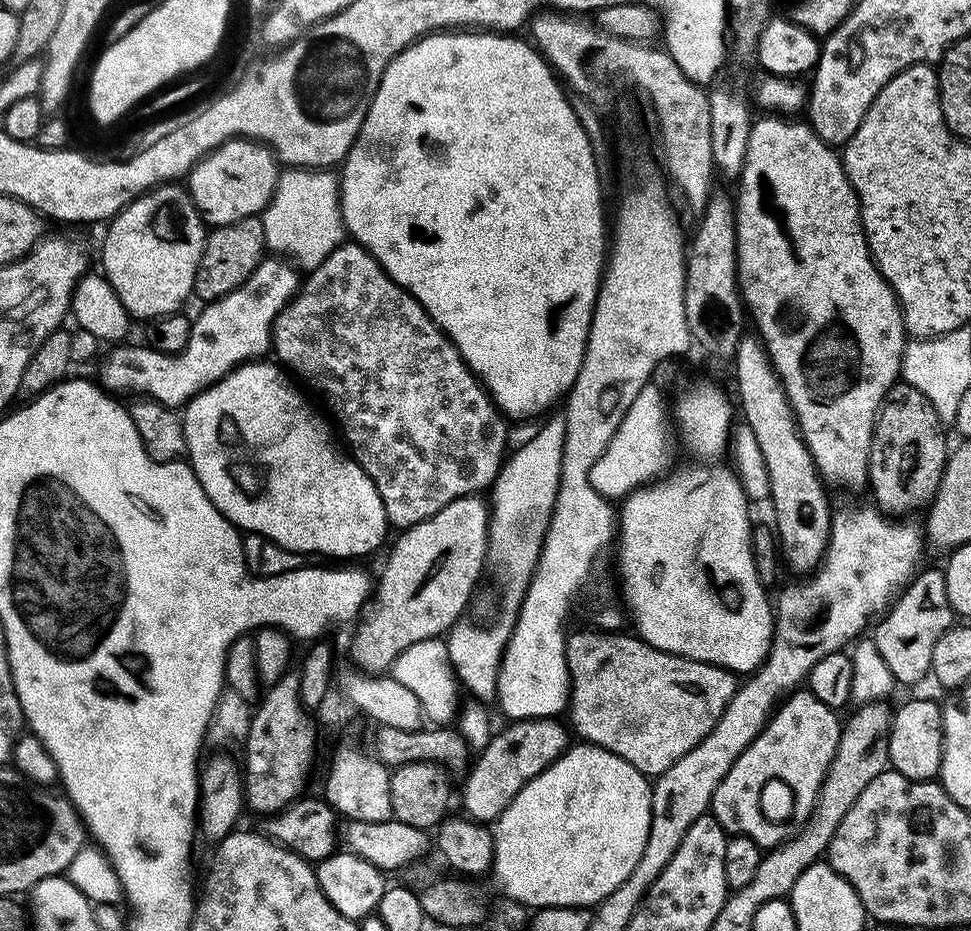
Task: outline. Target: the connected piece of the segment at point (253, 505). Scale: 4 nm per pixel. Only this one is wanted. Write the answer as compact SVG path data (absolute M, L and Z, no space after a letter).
M257 358L251 362L245 362L240 367L229 372L217 384L211 384L209 388L193 396L182 408L184 421L184 433L186 434L187 463L191 464L202 490L214 502L214 506L231 524L245 533L257 532L265 541L281 544L294 552L312 554L321 552L324 556L368 556L375 548L383 549L389 539L390 525L388 515L382 506L382 498L374 486L374 482L362 470L362 466L352 459L351 455L332 437L328 424L308 405L308 400L292 385L293 377L279 363L268 358Z

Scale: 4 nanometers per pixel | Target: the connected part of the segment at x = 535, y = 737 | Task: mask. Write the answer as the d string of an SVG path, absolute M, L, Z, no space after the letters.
M552 716L511 721L506 726L491 737L466 774L462 790L463 811L469 819L480 823L490 824L498 820L514 794L564 753L569 743L567 727Z

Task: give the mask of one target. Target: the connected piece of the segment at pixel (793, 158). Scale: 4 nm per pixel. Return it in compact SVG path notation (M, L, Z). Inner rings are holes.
M764 114L764 117L757 119L750 130L750 142L746 146L746 160L742 166L742 174L738 181L736 196L734 192L734 207L736 209L736 275L738 277L738 287L741 297L750 313L750 320L756 323L755 335L759 336L764 343L764 348L768 352L770 362L778 374L778 378L784 387L786 398L792 407L792 413L796 416L796 424L800 427L800 437L806 442L810 454L816 463L816 469L820 472L820 479L829 485L837 484L840 488L860 488L868 484L868 455L870 454L870 442L872 441L872 431L876 425L876 414L880 410L880 405L884 403L884 395L892 388L893 384L901 379L901 368L903 366L903 352L906 343L906 329L904 326L904 315L900 312L900 304L896 300L896 295L892 287L886 282L886 278L880 273L879 266L872 259L872 252L868 249L868 237L864 234L864 223L860 220L860 203L856 197L856 192L852 189L852 183L848 181L848 176L844 172L843 159L838 155L837 149L828 144L813 130L812 125L807 122L799 124L796 118L785 118L780 114Z

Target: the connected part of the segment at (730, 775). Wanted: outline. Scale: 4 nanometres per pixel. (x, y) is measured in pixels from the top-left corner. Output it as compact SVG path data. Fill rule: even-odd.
M807 690L793 691L773 711L758 738L754 738L754 742L742 750L712 795L710 815L724 827L725 832L748 836L761 850L784 843L785 825L773 824L760 809L762 786L771 780L786 782L796 796L797 809L801 813L804 811L804 814L811 813L838 746L842 720L836 716L839 716L837 709L826 706L826 702L818 702L818 698Z

